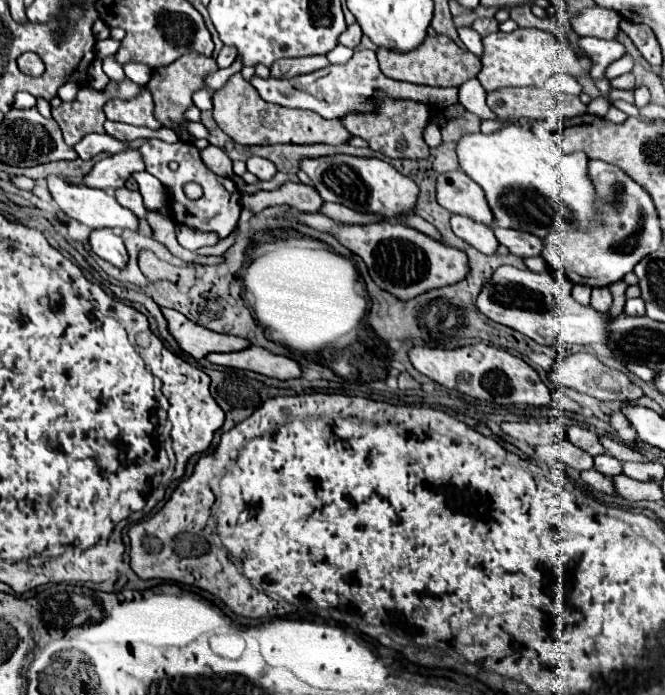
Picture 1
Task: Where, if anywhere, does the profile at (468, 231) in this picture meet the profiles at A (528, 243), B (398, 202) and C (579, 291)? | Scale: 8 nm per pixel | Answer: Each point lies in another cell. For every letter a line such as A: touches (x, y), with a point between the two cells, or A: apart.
A: touches (495, 237)
B: apart
C: apart

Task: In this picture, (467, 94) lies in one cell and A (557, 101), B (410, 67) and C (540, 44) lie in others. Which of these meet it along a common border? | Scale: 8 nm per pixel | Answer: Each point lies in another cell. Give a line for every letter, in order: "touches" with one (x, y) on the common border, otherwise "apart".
A: touches (489, 106)
B: touches (466, 81)
C: touches (481, 84)

